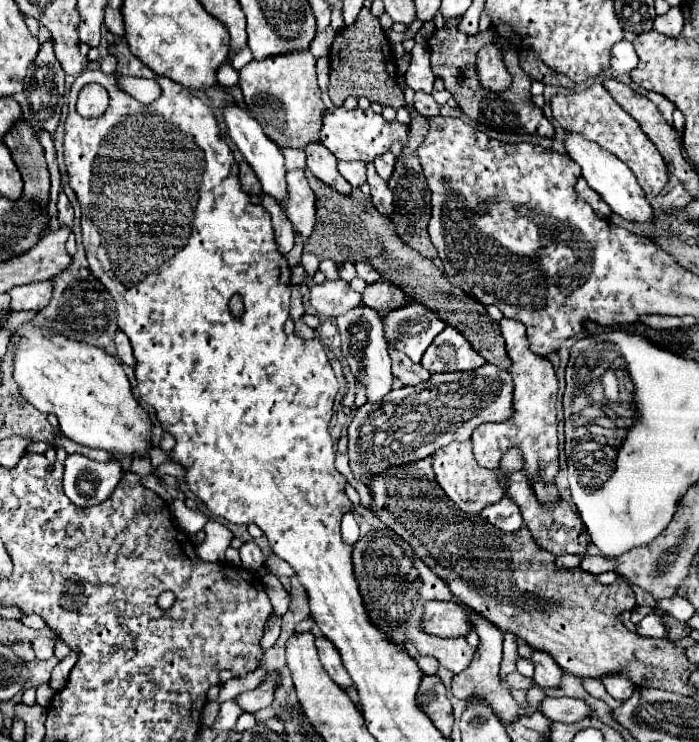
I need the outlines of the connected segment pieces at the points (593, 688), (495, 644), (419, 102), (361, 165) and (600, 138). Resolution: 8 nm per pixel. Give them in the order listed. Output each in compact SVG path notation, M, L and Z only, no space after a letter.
M582 679L582 685L584 685L584 689L586 689L586 691L588 691L592 697L602 699L602 701L604 701L604 703L608 703L612 709L622 705L622 701L616 701L614 697L610 697L610 695L606 693L604 685L600 683L600 679Z
M470 611L470 619L474 619L474 631L478 633L480 637L480 645L474 653L474 659L472 663L468 665L468 669L464 669L462 673L454 675L452 679L452 695L458 697L458 699L470 699L470 697L478 697L478 699L484 699L492 709L494 713L498 715L498 719L502 723L514 723L516 719L520 717L526 717L526 715L532 715L537 711L537 705L546 697L546 694L541 688L533 687L527 691L528 706L520 707L514 697L510 695L510 689L508 685L502 683L500 679L500 661L502 661L502 631L498 631L498 627L494 627L492 623L486 623L486 619L480 619L480 615L474 615L474 611Z
M418 91L418 93L414 95L414 109L416 109L420 115L424 115L424 117L434 117L434 115L440 113L440 107L438 107L438 103L434 101L434 97L428 95L428 93L424 93L424 91Z
M340 161L338 171L352 187L360 187L366 183L366 163L364 161Z
M592 83L584 91L558 93L550 99L550 109L552 109L552 117L560 125L568 125L568 131L584 133L588 139L606 147L622 163L626 163L630 167L630 171L636 175L648 201L654 199L668 183L668 169L666 169L666 163L664 163L660 151L646 137L646 133L638 127L638 123L604 91L602 83Z

